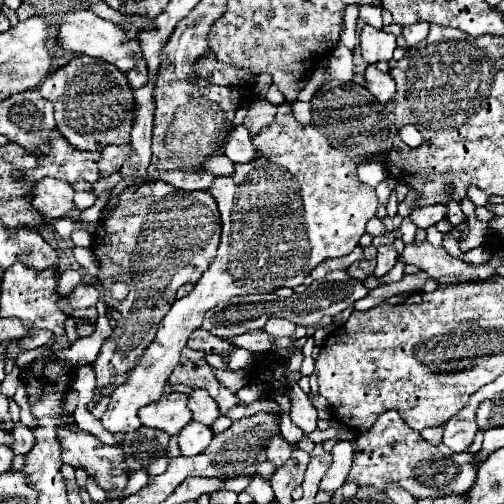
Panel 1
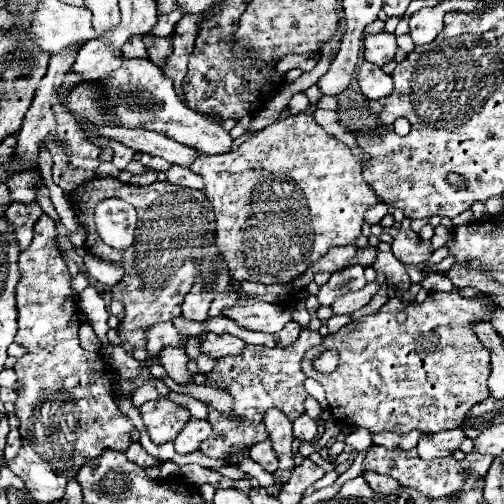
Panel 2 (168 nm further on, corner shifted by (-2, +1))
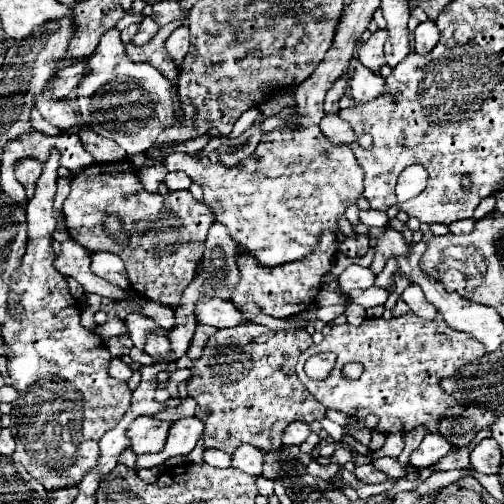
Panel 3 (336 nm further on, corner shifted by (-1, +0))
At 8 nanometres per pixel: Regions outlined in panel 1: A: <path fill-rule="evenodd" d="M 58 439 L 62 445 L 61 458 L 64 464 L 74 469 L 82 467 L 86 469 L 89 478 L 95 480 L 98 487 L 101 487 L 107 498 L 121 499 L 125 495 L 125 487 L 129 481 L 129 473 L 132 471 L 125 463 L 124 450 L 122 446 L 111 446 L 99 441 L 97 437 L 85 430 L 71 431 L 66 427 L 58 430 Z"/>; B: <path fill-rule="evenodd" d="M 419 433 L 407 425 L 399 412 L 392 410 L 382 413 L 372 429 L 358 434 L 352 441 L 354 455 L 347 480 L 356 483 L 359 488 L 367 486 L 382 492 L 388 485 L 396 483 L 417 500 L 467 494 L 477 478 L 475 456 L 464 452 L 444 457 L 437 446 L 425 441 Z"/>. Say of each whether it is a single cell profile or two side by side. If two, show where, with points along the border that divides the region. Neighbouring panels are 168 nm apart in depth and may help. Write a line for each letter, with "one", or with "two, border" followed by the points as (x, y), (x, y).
A: one
B: one

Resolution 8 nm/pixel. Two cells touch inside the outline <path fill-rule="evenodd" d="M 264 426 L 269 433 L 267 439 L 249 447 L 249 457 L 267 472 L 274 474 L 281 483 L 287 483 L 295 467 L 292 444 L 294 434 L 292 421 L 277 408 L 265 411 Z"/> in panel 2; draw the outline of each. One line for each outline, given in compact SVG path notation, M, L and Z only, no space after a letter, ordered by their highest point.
M271 408L265 411L263 423L279 460L279 467L277 467L274 477L280 479L281 483L287 483L296 464L291 448L291 442L294 441L292 421L288 421L284 412Z
M270 437L257 442L254 446L249 447L249 457L255 463L260 464L267 472L274 474L279 467L279 460L273 448L273 443Z

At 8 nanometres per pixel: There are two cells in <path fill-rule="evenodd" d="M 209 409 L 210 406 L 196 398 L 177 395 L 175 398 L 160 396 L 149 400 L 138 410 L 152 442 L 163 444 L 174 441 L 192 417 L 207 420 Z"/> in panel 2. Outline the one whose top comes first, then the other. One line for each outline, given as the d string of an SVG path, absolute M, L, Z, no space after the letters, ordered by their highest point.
M177 395L173 400L184 408L187 408L187 410L190 410L192 417L207 420L210 406L205 404L205 402L201 402L196 400L196 398L186 395Z
M165 396L145 402L138 410L147 427L148 436L155 444L174 441L184 424L192 418L190 410Z

